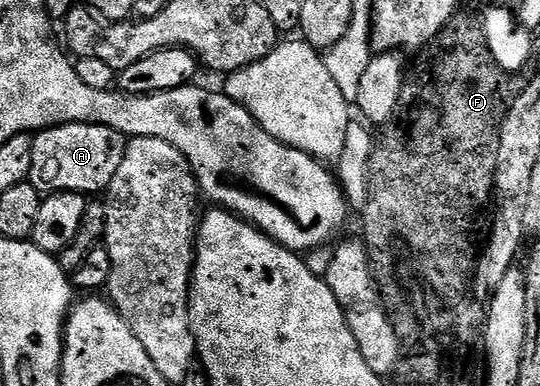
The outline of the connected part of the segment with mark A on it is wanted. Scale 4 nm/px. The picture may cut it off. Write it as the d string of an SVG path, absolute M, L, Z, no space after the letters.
M69 123L68 125L54 125L51 129L40 129L34 134L34 138L33 163L29 180L31 185L37 187L37 191L44 195L53 193L102 194L117 175L117 167L121 167L121 159L125 159L128 142L128 138L122 133L113 131L109 127L85 123Z

